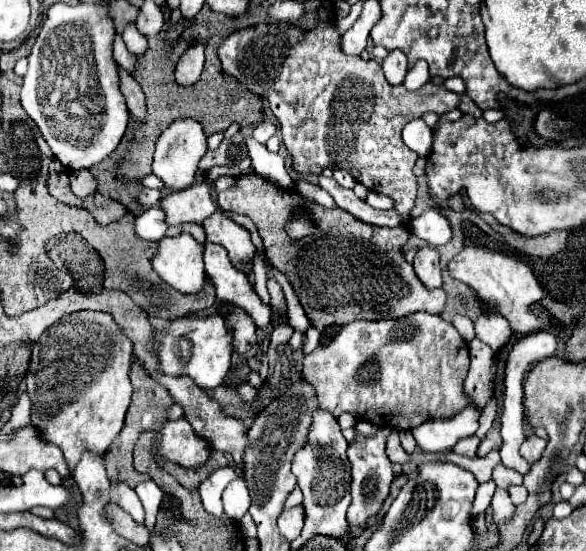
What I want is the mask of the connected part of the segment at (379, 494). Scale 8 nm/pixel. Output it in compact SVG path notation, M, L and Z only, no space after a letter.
M379 429L371 437L357 433L355 439L353 439L353 443L349 443L347 459L351 463L351 475L353 475L353 481L351 481L353 501L351 501L349 511L347 511L347 521L351 525L365 525L367 517L373 517L379 511L381 503L389 495L389 485L393 481L393 469L391 469L391 461L387 457L387 453L385 453L387 435L389 433L385 429Z

